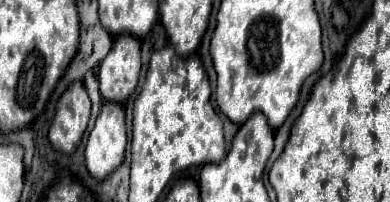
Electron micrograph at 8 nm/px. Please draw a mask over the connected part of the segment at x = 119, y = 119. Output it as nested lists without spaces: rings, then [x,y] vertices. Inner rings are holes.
[[[106,101],[100,109],[100,115],[94,123],[94,129],[88,135],[86,143],[86,167],[90,175],[102,181],[124,161],[126,147],[126,125],[124,109],[120,103]]]

